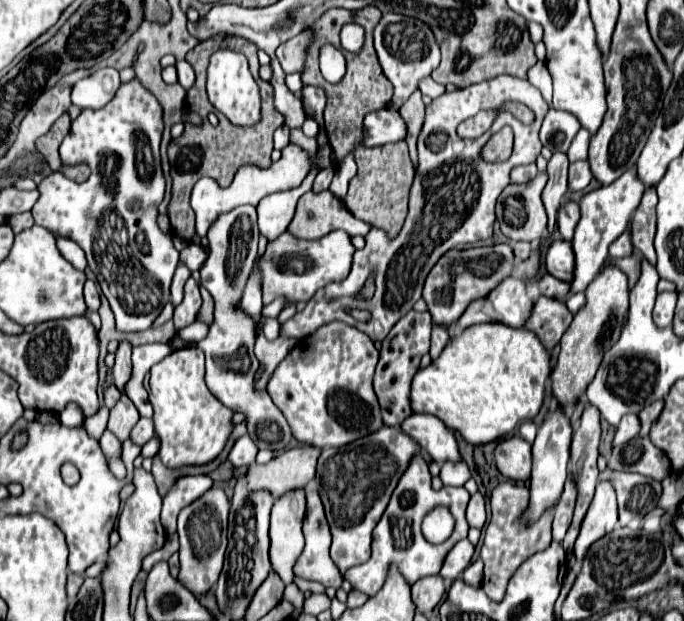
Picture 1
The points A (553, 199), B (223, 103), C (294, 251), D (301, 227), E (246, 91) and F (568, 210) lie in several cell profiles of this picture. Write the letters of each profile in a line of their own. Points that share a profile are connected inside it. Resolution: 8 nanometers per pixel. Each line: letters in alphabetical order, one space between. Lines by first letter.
A
B E
C
D
F

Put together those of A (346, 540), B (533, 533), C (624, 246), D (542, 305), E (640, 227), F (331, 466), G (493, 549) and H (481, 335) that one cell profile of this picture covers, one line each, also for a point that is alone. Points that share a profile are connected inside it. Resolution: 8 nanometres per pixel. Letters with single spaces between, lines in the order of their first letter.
A F
B G
C
D
E
H

